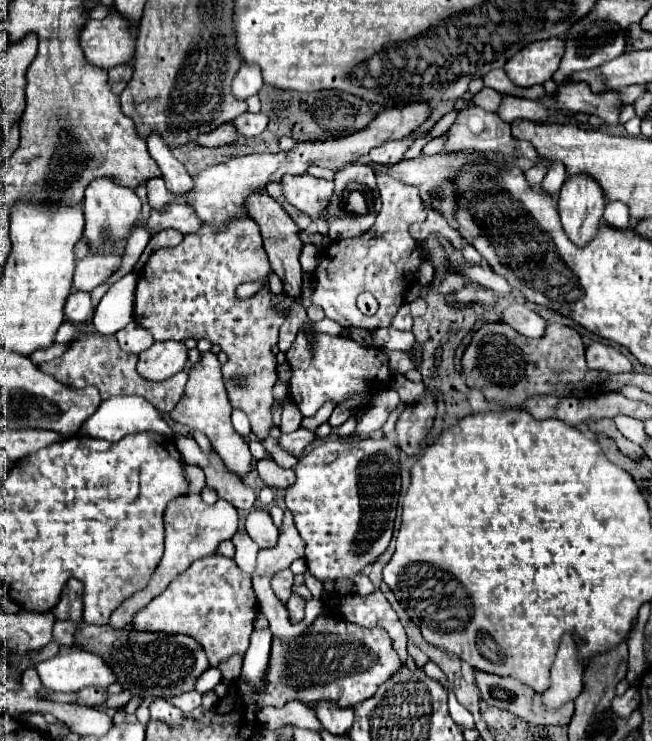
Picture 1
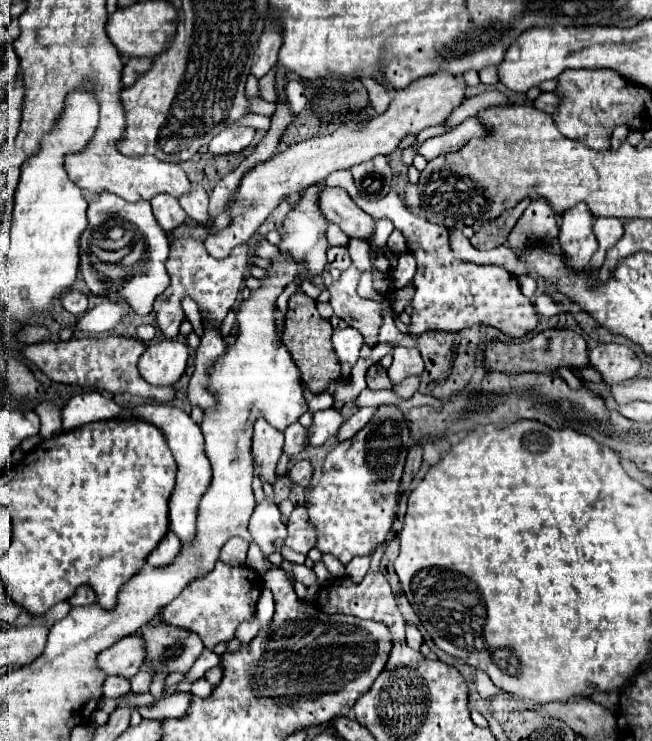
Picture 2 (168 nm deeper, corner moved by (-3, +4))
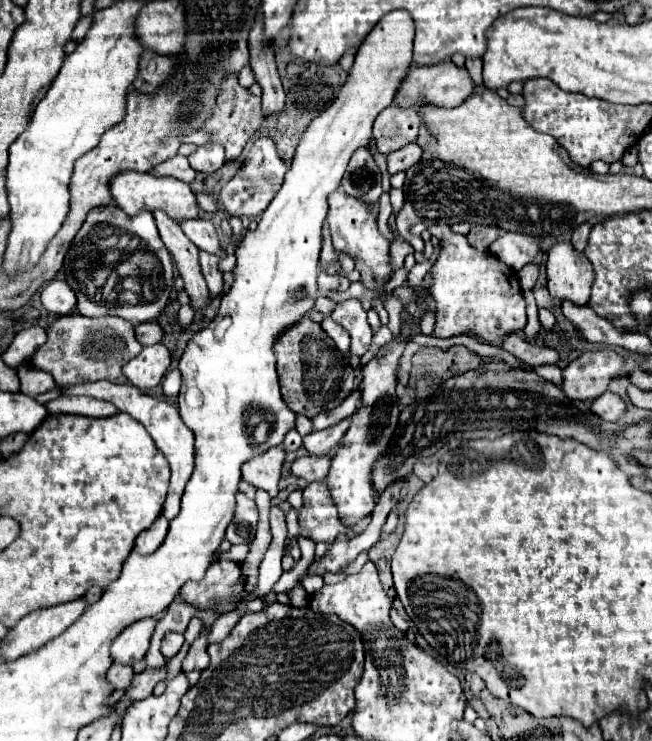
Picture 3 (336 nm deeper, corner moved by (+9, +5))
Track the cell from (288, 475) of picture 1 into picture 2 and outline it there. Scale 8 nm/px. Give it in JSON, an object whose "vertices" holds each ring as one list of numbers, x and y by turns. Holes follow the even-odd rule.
{"vertices":[[298,461,298,463,288,471,288,477,290,477,294,483,298,483,298,485,308,487,308,485,310,485,310,479,312,479,312,471,314,471,314,467,312,467,310,461]]}

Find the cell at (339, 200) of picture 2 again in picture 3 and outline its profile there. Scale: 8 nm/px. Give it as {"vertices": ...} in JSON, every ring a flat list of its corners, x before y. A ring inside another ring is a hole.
{"vertices":[[336,190,328,196,326,222,328,222,330,234,332,234,334,248,348,252,356,260,356,270,360,270,362,282,368,288,374,288,374,282,378,282,382,286,384,280,388,280,392,274,390,272,390,256,388,256,390,242,380,236,380,232,376,228,376,216,366,212,366,204,340,192,340,190]]}

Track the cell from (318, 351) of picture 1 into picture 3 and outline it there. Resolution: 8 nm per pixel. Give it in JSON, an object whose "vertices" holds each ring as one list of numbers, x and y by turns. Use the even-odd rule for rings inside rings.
{"vertices":[[326,316,326,318,324,318,322,328,324,328,324,332,334,340,336,348,338,348,342,354,346,354,346,352,348,352,348,348,350,348,350,334,348,334,340,324,336,324,330,316]]}

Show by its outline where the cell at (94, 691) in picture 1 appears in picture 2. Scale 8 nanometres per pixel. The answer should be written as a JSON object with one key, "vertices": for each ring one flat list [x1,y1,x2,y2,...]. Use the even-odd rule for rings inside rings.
{"vertices":[[112,675,104,683,104,697,122,697,130,691,130,679,124,679,120,675]]}

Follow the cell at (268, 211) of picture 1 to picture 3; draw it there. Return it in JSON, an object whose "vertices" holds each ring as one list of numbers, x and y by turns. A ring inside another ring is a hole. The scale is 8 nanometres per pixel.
{"vertices":[[304,316,300,322,286,328,276,338,272,350,276,356,282,398,296,414,314,418,320,410,332,410,358,386,356,370,346,364,348,360,336,350,336,346,332,346,328,334,324,334,320,324,310,316]]}

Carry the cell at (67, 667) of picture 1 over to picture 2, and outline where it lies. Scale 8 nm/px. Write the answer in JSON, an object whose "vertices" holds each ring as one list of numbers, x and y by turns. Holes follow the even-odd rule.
{"vertices":[[138,633,122,637,110,649,98,655,98,667,106,675,122,675,134,677,144,663,144,639]]}

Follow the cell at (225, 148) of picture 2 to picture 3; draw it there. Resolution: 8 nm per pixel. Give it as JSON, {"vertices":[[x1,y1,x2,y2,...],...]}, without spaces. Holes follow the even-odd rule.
{"vertices":[[214,142,206,146,198,146,198,150,188,156,188,162,194,170,214,172,224,164,224,146]]}

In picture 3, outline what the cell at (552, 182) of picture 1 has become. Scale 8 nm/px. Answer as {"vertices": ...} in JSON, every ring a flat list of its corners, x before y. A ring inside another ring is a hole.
{"vertices":[[504,232,498,240,490,244,488,250,492,256,496,256,500,262,514,270,520,270,522,266,534,262,536,256,540,254,536,238,520,232]]}

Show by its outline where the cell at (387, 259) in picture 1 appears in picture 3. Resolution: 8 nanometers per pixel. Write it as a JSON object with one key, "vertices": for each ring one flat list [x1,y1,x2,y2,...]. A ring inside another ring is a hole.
{"vertices":[[356,298,338,302,330,316,340,326,344,326,344,330,350,334,350,338,352,338,350,354,354,354,354,356,366,354,370,348,370,342,372,342,372,328,366,322,366,310,362,308,362,304]]}

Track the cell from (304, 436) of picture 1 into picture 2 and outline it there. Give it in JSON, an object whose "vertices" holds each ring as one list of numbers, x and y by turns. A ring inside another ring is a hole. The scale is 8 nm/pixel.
{"vertices":[[334,407,324,409,324,411,316,411,314,421,308,427,310,445,324,445,332,435,336,435,336,431,340,429,342,423,344,423,344,417]]}

